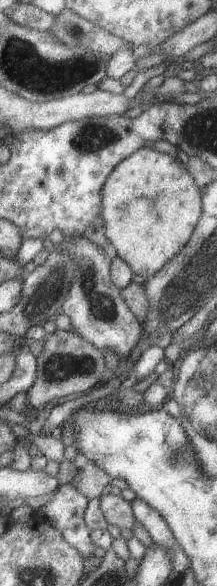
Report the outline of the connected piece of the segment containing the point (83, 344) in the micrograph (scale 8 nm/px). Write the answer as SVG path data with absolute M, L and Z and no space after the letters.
M56 329L38 356L38 377L27 392L27 404L40 409L49 402L87 393L102 384L101 378L107 372L108 362L104 352L77 331Z

